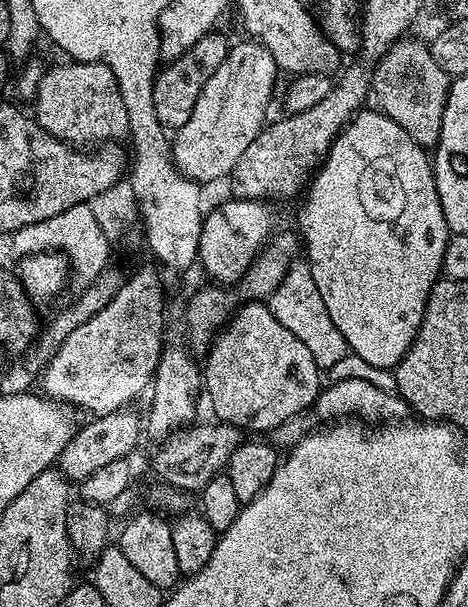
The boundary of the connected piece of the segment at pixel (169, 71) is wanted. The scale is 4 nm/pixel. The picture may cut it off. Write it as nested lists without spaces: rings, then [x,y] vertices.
[[[216,30],[205,34],[201,42],[197,42],[191,49],[185,50],[181,58],[164,63],[160,67],[153,86],[153,106],[157,110],[157,118],[168,130],[178,130],[193,118],[193,106],[197,106],[197,98],[201,90],[205,90],[205,82],[213,78],[213,73],[221,62],[225,62],[229,40]]]

